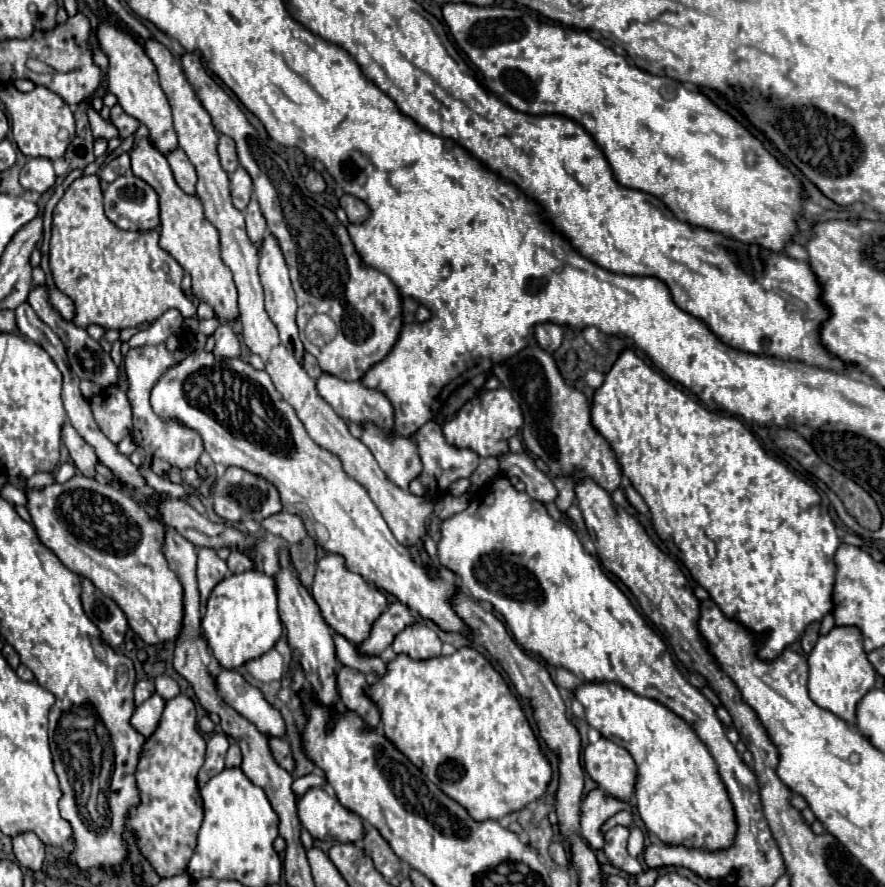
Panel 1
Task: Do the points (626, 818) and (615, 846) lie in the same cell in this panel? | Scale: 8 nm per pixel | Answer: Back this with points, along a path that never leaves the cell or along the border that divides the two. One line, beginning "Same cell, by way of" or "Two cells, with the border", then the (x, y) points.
Two cells, with the border (604, 834), (606, 834), (612, 827), (615, 827), (616, 825), (625, 825), (626, 827), (631, 828)

